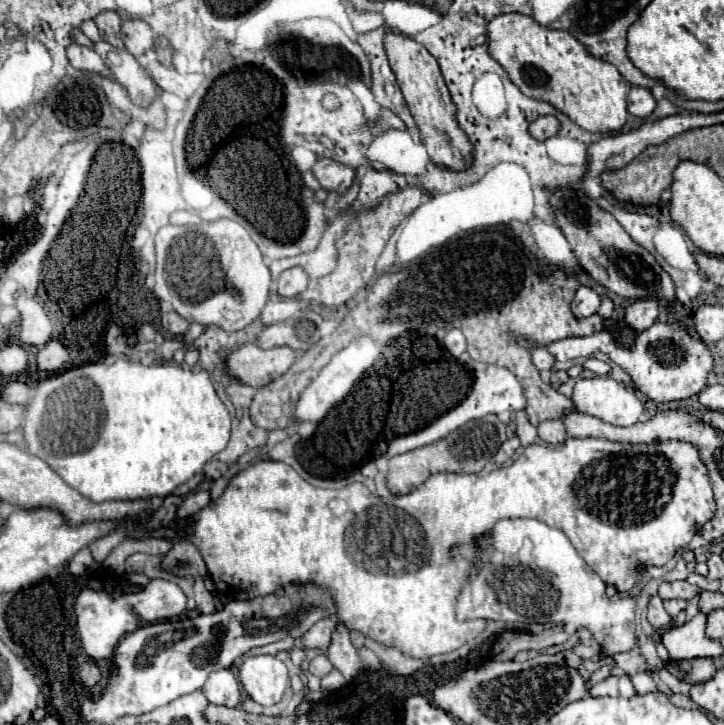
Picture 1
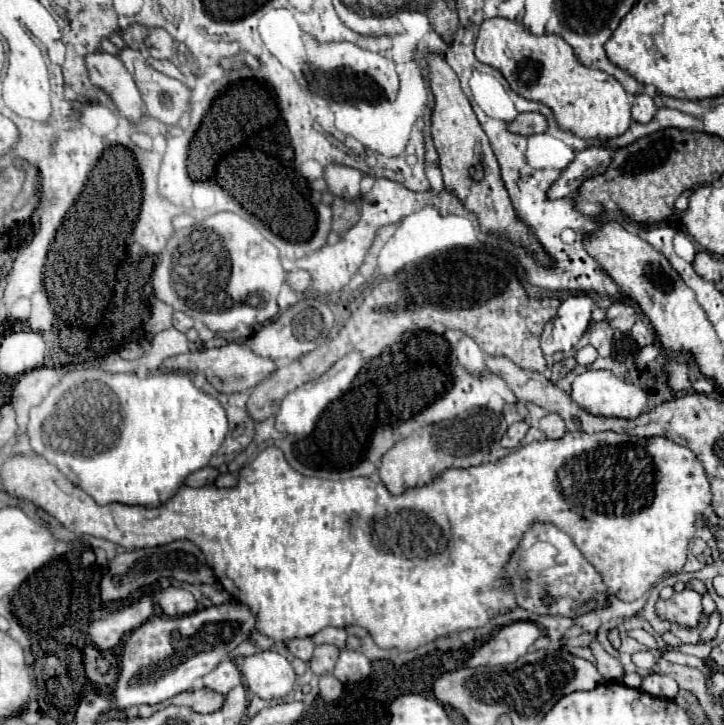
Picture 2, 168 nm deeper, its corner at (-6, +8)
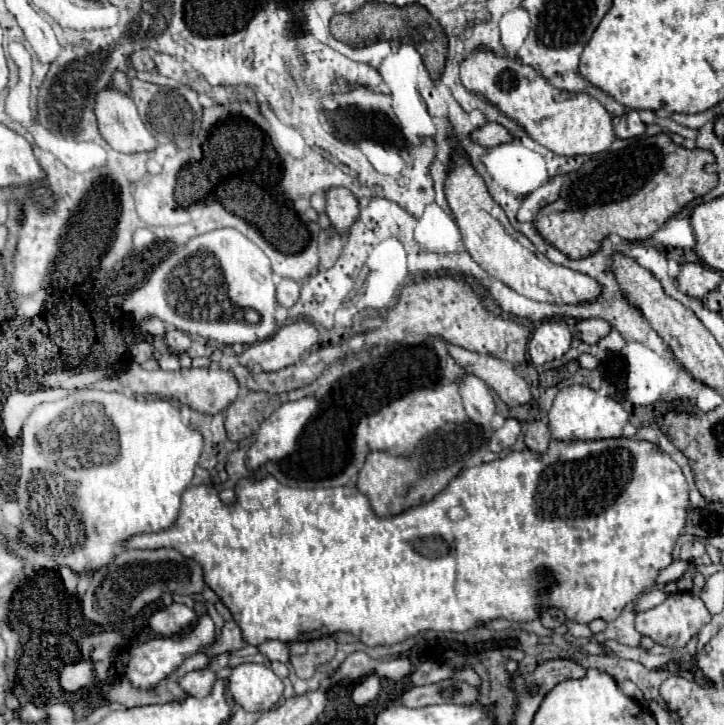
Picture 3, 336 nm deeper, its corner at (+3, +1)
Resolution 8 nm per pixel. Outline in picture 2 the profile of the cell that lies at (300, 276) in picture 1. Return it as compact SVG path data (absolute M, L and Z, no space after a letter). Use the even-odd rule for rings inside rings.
M293 271L287 275L287 285L299 293L305 293L311 285L311 275L307 271Z

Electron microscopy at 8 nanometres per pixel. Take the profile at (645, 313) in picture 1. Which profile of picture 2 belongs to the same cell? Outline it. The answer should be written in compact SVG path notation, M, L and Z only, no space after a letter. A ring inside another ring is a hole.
M615 301L607 307L607 321L613 329L621 331L621 333L627 333L633 323L637 319L637 311L633 305L629 303L623 303L623 301Z

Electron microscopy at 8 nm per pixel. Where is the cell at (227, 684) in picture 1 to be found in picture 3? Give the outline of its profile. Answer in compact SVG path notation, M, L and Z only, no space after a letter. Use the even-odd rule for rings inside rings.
M194 670L180 680L180 686L184 686L184 690L188 690L190 696L204 698L212 692L214 682L216 682L216 674L212 670Z

